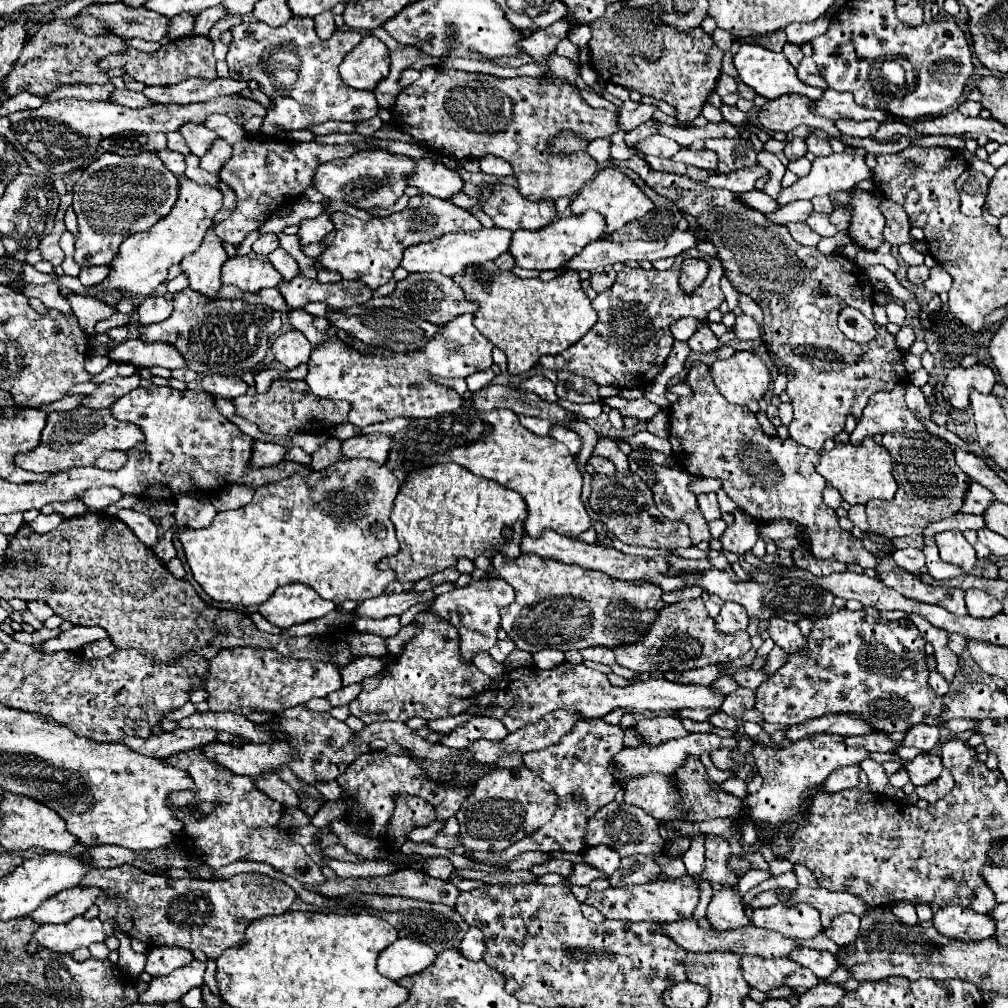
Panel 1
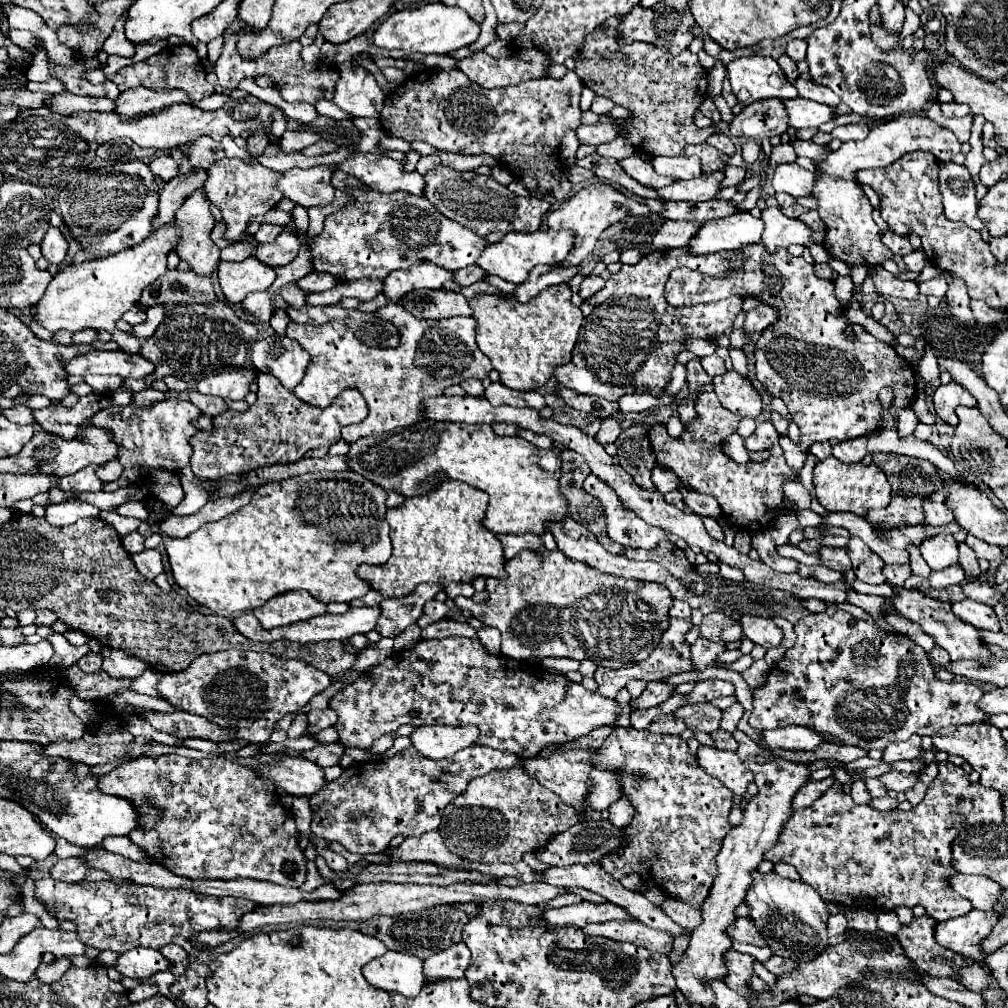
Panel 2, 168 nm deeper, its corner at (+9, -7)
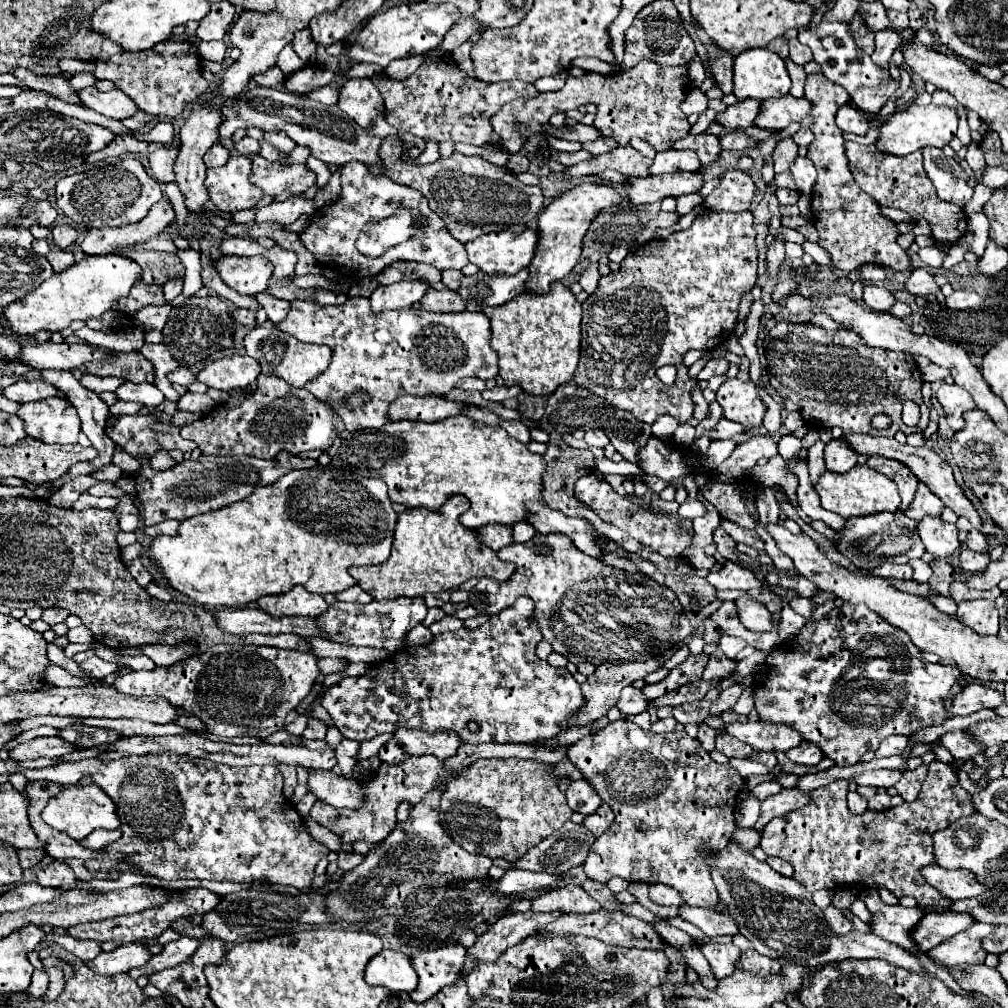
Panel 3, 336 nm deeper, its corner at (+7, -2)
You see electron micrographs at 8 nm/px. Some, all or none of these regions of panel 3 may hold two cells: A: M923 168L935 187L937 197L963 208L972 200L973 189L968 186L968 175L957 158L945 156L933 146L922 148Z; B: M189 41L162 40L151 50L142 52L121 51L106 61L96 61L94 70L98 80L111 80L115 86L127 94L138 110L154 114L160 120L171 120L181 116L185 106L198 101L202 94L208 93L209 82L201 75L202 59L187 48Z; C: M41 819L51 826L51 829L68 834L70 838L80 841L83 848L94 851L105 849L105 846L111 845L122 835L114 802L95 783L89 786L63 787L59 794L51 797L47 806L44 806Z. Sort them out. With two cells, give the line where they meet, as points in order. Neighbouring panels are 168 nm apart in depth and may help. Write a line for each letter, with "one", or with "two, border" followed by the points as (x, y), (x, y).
A: one
B: one
C: two, border (119, 829), (99, 827), (91, 831), (80, 841)

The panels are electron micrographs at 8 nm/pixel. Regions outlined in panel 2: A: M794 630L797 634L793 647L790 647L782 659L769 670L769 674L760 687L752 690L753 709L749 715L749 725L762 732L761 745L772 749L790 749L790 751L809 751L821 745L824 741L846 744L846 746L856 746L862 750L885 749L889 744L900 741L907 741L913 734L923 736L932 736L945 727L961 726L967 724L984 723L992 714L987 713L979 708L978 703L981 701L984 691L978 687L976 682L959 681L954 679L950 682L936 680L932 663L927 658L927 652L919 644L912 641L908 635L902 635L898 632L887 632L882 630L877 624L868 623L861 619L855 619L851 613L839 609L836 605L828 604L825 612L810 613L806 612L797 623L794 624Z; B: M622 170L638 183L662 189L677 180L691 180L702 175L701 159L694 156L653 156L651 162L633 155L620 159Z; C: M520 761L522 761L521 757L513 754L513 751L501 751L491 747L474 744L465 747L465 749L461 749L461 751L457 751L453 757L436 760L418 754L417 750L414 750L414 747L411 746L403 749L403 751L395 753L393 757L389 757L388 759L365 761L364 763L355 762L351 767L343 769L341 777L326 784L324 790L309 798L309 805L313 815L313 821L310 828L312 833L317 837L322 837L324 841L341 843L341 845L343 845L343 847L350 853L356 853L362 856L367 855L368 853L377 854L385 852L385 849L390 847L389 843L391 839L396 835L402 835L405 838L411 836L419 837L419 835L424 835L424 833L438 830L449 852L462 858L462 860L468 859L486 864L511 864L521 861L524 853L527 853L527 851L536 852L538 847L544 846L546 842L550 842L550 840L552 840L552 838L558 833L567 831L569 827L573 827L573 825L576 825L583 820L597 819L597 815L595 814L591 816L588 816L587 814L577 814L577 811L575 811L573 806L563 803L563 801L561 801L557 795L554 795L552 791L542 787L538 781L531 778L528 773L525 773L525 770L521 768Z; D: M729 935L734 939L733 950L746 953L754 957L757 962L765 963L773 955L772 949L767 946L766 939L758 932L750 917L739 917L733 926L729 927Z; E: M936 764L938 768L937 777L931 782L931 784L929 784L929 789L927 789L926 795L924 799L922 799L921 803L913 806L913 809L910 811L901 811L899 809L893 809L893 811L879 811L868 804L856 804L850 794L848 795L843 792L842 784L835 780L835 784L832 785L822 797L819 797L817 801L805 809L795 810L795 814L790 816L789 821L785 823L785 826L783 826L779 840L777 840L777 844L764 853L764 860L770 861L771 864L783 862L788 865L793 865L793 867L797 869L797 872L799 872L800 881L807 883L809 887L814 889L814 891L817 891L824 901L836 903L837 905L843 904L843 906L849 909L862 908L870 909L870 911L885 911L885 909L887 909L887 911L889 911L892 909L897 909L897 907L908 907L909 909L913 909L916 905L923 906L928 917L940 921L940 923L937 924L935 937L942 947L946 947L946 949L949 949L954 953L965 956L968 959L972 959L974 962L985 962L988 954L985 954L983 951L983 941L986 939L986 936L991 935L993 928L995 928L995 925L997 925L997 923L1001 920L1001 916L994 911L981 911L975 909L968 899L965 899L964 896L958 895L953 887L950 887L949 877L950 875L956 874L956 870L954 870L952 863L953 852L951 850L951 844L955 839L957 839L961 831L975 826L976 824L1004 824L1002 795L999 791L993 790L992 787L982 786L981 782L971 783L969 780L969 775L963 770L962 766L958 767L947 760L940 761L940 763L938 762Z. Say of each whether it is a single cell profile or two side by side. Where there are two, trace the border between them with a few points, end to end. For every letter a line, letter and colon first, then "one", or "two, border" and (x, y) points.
A: two, border (761, 731), (789, 724), (799, 725), (816, 730), (826, 739)
B: two, border (651, 162), (650, 164), (659, 174), (678, 179)
C: two, border (519, 764), (501, 770), (491, 770), (486, 774), (475, 777), (443, 810), (438, 829)
D: two, border (734, 941), (748, 942), (758, 946), (766, 945)
E: two, border (973, 908), (966, 914), (940, 922)

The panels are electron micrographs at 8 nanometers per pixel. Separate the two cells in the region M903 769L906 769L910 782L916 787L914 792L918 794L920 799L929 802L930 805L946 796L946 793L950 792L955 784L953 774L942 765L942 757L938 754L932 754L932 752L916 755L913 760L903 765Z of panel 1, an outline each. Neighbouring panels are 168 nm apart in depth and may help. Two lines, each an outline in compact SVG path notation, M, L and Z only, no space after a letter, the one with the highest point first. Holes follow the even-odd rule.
M926 752L916 755L913 760L906 762L903 769L906 769L910 782L918 787L933 783L938 776L941 776L944 766L941 756Z
M944 767L941 776L938 776L933 783L918 786L914 792L918 794L920 799L926 800L926 802L932 805L934 802L937 802L937 800L946 796L946 793L950 792L954 784L953 774Z

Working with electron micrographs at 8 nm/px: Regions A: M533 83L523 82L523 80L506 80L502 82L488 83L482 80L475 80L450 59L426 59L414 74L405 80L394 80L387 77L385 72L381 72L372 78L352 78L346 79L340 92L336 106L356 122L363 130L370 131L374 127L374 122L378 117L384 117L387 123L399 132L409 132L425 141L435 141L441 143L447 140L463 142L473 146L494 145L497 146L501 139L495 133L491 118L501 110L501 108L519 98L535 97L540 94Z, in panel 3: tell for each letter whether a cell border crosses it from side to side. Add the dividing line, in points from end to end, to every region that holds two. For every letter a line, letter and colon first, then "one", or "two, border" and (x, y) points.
A: two, border (371, 78), (372, 83), (383, 100), (384, 116)

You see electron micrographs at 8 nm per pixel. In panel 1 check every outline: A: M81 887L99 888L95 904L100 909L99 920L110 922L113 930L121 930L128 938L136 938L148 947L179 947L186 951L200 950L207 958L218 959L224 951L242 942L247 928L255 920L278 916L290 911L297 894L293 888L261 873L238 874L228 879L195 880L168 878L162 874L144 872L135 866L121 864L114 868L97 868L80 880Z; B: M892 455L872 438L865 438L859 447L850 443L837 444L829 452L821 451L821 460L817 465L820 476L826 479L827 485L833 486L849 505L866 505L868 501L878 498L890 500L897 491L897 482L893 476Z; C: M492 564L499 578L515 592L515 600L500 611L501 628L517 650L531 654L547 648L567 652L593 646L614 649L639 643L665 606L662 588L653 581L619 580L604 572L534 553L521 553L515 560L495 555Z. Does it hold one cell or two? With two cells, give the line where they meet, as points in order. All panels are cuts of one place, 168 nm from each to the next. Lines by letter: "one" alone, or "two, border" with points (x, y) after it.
A: one
B: one
C: one

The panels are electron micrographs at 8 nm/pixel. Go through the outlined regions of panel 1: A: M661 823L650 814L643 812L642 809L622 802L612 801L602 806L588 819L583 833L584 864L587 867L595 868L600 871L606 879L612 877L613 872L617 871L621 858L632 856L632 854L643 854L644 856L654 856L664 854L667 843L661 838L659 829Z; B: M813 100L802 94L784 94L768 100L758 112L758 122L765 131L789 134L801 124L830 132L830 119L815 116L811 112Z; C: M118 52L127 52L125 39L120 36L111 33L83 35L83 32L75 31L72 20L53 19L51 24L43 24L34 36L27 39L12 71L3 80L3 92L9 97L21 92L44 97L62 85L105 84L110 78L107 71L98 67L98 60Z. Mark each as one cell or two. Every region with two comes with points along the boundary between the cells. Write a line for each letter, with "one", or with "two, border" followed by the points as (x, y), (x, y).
A: two, border (584, 848), (603, 844), (609, 846), (620, 859)
B: one
C: one

